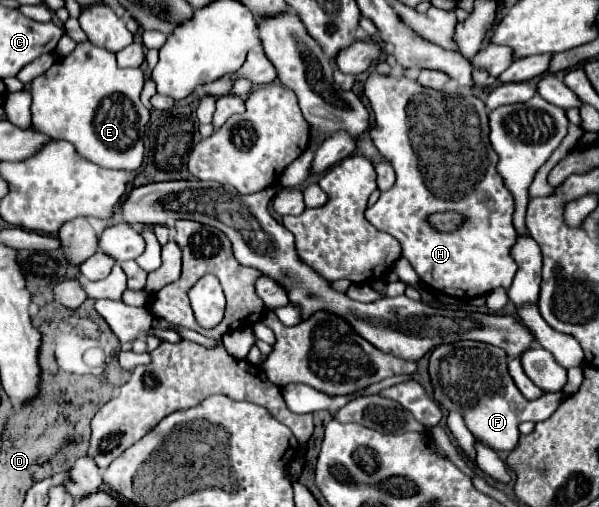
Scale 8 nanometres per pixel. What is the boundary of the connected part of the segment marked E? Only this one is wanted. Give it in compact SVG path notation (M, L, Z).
M91 41L77 43L75 51L67 57L61 57L51 65L43 75L31 81L33 95L33 127L51 139L65 139L77 147L77 151L107 169L125 169L135 171L143 163L143 133L145 123L149 121L149 109L141 103L139 95L143 89L143 71L141 69L123 69L115 61L115 53L103 47L93 45Z

